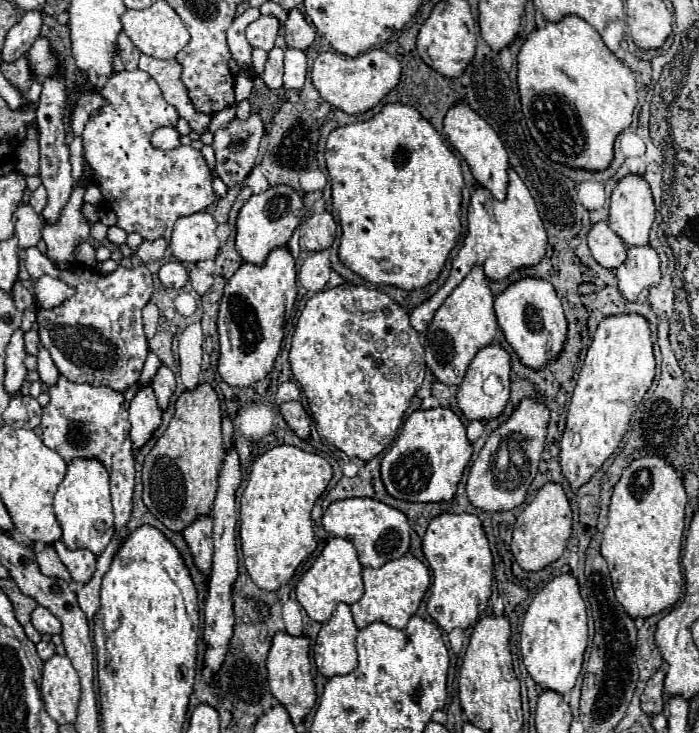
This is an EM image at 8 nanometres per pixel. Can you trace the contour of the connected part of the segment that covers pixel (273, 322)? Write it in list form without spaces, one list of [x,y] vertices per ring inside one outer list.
[[[271,250],[263,266],[241,264],[227,280],[217,316],[219,332],[219,364],[217,372],[229,386],[245,388],[263,380],[275,364],[283,340],[283,320],[286,308],[293,308],[298,293],[295,260],[289,250]]]

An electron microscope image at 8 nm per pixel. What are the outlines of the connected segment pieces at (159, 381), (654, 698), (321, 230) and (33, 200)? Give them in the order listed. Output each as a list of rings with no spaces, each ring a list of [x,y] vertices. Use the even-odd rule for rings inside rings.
[[[161,364],[155,380],[153,380],[153,390],[155,390],[155,396],[157,396],[157,404],[161,410],[167,410],[169,406],[169,398],[171,394],[175,392],[175,376],[173,372]]]
[[[663,670],[655,672],[647,686],[645,686],[645,692],[641,696],[641,710],[647,714],[647,716],[657,716],[663,712],[663,706],[665,706],[665,698],[663,698]]]
[[[329,212],[311,214],[307,220],[303,220],[299,228],[301,228],[299,244],[303,250],[309,252],[327,250],[337,236],[337,224]]]
[[[39,186],[35,192],[31,192],[29,204],[33,206],[33,210],[35,210],[37,214],[43,212],[43,208],[45,208],[45,204],[47,204],[47,190],[45,190],[45,186]]]

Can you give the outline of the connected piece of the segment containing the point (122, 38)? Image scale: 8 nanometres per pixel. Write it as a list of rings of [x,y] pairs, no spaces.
[[[125,32],[119,34],[117,44],[119,44],[119,58],[123,60],[125,68],[127,68],[127,70],[135,70],[137,64],[139,64],[139,56],[141,56],[139,48],[129,40],[129,36],[127,36]]]

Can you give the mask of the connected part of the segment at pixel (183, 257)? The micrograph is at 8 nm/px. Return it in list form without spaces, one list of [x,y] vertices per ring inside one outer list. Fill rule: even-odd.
[[[195,212],[179,218],[171,236],[171,252],[179,262],[215,260],[221,242],[215,236],[217,222],[209,212]]]

